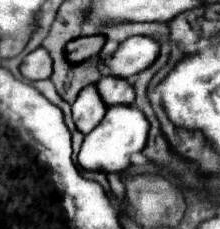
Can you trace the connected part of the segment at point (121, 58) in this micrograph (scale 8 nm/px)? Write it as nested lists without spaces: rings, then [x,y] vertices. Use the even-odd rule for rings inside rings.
[[[151,36],[127,38],[111,56],[105,58],[105,70],[113,76],[131,78],[149,68],[159,56],[159,42]]]

